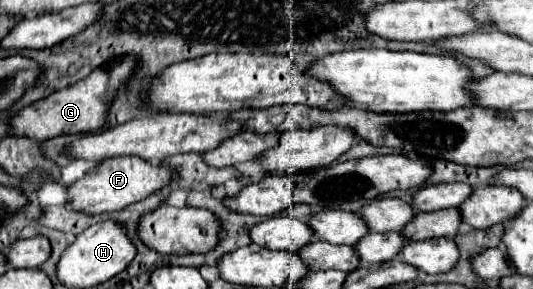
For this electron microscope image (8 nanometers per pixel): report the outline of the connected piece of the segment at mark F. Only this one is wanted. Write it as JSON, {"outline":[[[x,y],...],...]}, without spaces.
{"outline":[[[113,157],[101,161],[95,169],[85,173],[81,179],[67,187],[71,209],[85,215],[101,215],[121,211],[131,203],[145,199],[147,195],[155,193],[157,189],[165,187],[171,179],[171,171],[161,165],[149,165],[137,157]]]}

